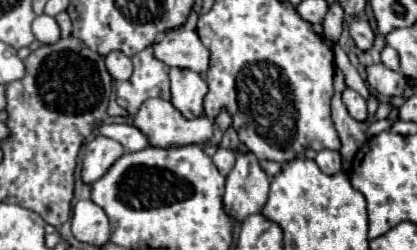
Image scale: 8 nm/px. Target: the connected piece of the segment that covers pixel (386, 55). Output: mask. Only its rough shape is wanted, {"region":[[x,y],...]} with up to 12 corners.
{"region":[[385,47],[381,61],[387,69],[399,71],[399,53]]}

